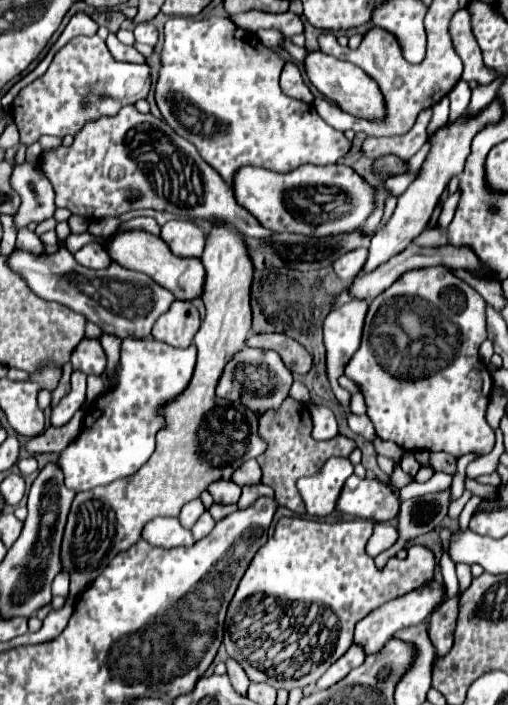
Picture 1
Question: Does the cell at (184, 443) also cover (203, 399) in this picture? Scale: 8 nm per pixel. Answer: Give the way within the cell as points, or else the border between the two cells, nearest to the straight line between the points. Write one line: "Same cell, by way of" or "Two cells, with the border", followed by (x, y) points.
Same cell, by way of (195, 420)

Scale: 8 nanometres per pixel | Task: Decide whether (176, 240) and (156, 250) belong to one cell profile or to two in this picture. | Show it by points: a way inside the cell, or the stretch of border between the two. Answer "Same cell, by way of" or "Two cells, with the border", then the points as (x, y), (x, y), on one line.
Two cells, with the border (160, 235), (162, 241), (165, 241), (165, 244), (169, 246), (171, 252), (173, 252), (175, 256), (180, 256), (181, 258), (201, 259)

